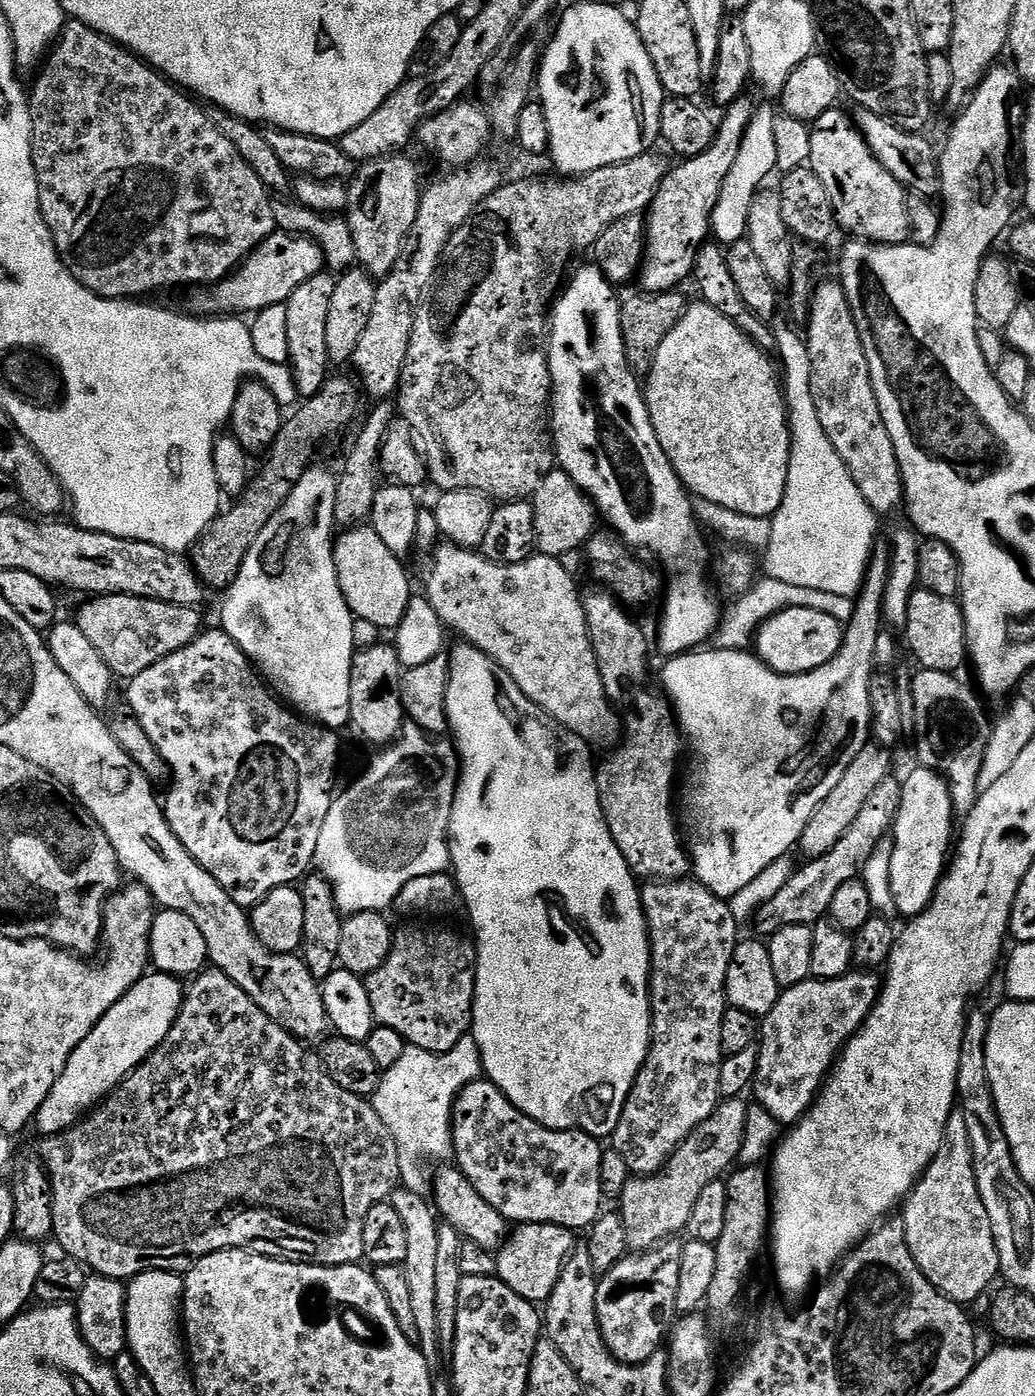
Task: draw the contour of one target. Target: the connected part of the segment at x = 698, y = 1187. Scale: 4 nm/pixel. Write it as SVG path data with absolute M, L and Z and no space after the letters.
M744 1098L721 1099L714 1114L710 1114L710 1118L706 1118L706 1122L702 1122L702 1126L693 1130L678 1146L678 1150L674 1150L672 1157L665 1162L663 1172L654 1176L632 1176L626 1182L626 1190L622 1190L618 1201L618 1211L622 1226L626 1226L626 1242L633 1253L647 1252L666 1240L679 1237L679 1232L683 1233L687 1229L698 1194L702 1194L702 1189L710 1182L721 1179L739 1161L742 1138L746 1138L746 1116L750 1107L749 1101L746 1101Z

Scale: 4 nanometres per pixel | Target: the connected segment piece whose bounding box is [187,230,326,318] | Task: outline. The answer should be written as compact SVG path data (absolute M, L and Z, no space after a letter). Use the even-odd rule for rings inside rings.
M277 230L272 233L270 238L262 241L232 275L218 281L217 284L197 287L193 291L196 293L188 300L187 311L197 318L228 318L233 314L244 314L240 312L255 314L270 306L285 305L288 303L290 294L294 294L294 290L298 290L298 286L302 286L302 282L310 282L310 278L321 275L325 268L322 250L313 240L308 239L307 236L292 236L288 232Z

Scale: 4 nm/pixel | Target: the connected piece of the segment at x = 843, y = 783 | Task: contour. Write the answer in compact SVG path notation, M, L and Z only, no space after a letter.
M876 742L869 743L853 760L851 757L845 763L838 778L838 786L834 786L834 790L830 790L829 796L823 800L822 806L818 806L818 810L814 810L814 818L810 818L810 822L806 822L806 830L802 830L802 838L798 845L798 852L804 855L805 861L817 860L830 854L830 850L834 850L834 846L838 846L838 842L846 834L846 830L850 830L854 818L858 818L858 814L862 814L862 810L866 806L866 798L870 798L870 794L874 794L874 790L878 790L882 781L889 779L891 772L888 771L892 768L892 752Z

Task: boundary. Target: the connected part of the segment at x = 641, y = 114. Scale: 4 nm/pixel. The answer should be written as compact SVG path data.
M576 4L573 8L568 8L564 12L564 17L560 20L560 25L556 28L556 33L552 36L548 48L543 49L540 57L540 71L538 73L538 100L546 110L546 126L550 126L550 146L548 152L552 160L556 163L556 168L561 177L583 178L589 172L598 170L602 166L610 166L618 162L626 162L630 158L638 158L644 152L653 151L661 139L660 135L660 115L664 109L666 93L662 82L658 78L658 70L638 34L635 23L620 8L615 8L612 4Z

